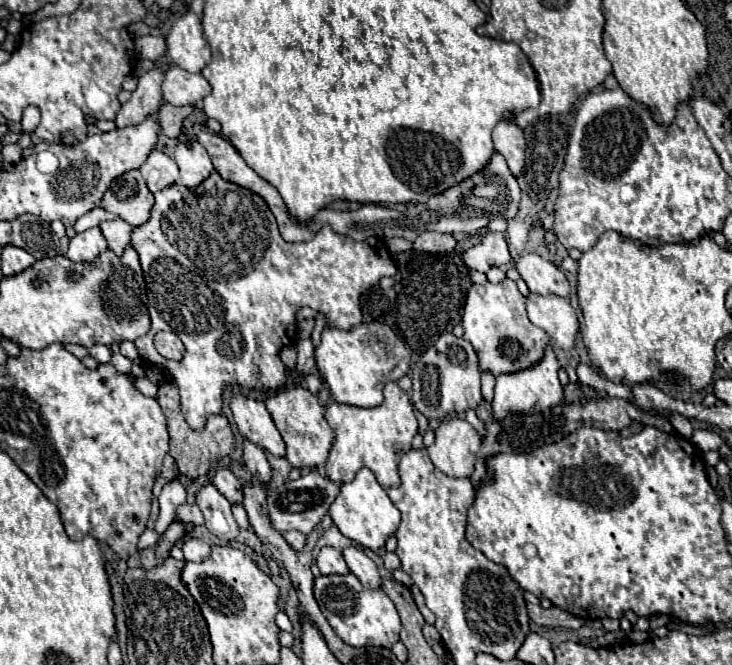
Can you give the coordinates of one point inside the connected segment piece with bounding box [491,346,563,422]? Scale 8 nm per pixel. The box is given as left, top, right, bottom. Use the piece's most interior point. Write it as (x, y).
(536, 390)

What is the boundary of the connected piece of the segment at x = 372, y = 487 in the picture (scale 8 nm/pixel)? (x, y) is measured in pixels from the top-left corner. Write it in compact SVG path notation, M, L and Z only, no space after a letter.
M363 468L363 470L359 470L359 474L355 476L353 482L347 482L341 486L339 498L329 508L329 516L335 522L335 526L341 530L343 536L351 538L353 542L357 542L363 548L379 550L385 546L387 538L397 532L401 514L389 500L385 488L377 482L375 474L367 468Z

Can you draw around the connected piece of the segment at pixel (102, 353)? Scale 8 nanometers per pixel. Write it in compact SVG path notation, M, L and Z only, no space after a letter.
M97 344L97 346L89 348L89 356L93 356L93 358L95 358L99 364L107 364L107 362L111 360L111 350L109 350L107 346Z

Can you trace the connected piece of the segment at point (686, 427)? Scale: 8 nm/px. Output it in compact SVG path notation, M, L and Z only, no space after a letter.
M671 414L667 420L675 426L675 430L677 430L683 438L689 440L689 438L693 436L693 426L691 426L691 422L689 422L687 418L683 418L681 414Z

